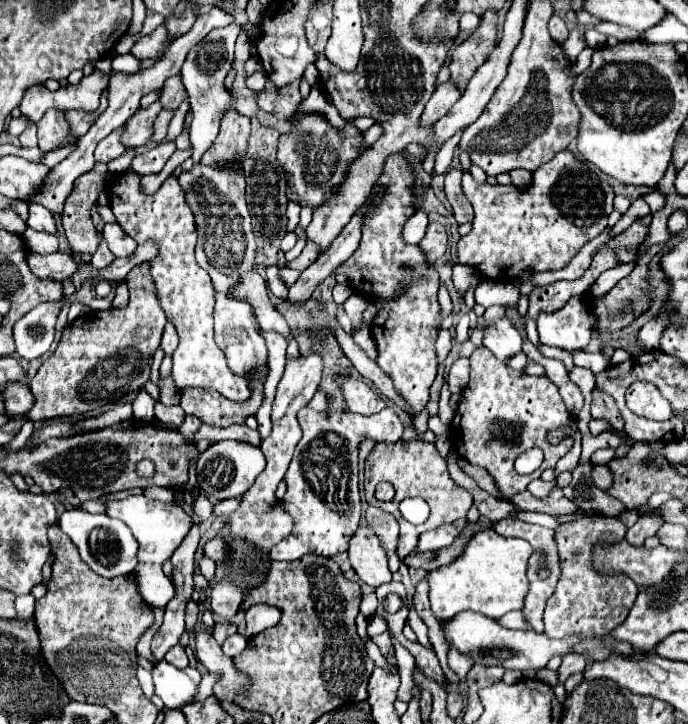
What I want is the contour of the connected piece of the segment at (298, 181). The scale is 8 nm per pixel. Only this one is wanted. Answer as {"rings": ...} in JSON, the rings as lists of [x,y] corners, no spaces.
{"rings":[[[316,112],[294,116],[292,130],[288,134],[280,134],[278,138],[276,154],[288,178],[288,200],[308,208],[322,206],[338,192],[352,162],[360,158],[364,150],[368,150],[368,146],[364,144],[362,132],[352,124],[352,120],[346,122],[344,130],[338,130]]]}

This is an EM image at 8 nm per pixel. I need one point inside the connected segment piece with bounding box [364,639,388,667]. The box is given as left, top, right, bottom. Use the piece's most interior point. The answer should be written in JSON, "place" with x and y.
{"place":[372,650]}

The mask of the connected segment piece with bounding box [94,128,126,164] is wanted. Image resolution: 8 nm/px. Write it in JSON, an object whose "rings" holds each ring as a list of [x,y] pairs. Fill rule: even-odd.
{"rings":[[[122,128],[114,130],[112,134],[108,134],[94,150],[94,156],[96,156],[96,162],[102,162],[102,164],[108,164],[110,160],[118,158],[124,154],[124,146],[120,142],[120,134],[122,134]]]}

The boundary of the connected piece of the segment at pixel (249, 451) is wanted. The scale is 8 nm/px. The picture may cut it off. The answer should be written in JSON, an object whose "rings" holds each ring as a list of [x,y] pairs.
{"rings":[[[222,440],[212,444],[198,458],[198,486],[204,494],[214,496],[216,500],[226,500],[234,496],[242,496],[256,480],[256,476],[264,470],[266,460],[258,446],[238,442],[238,440]]]}

